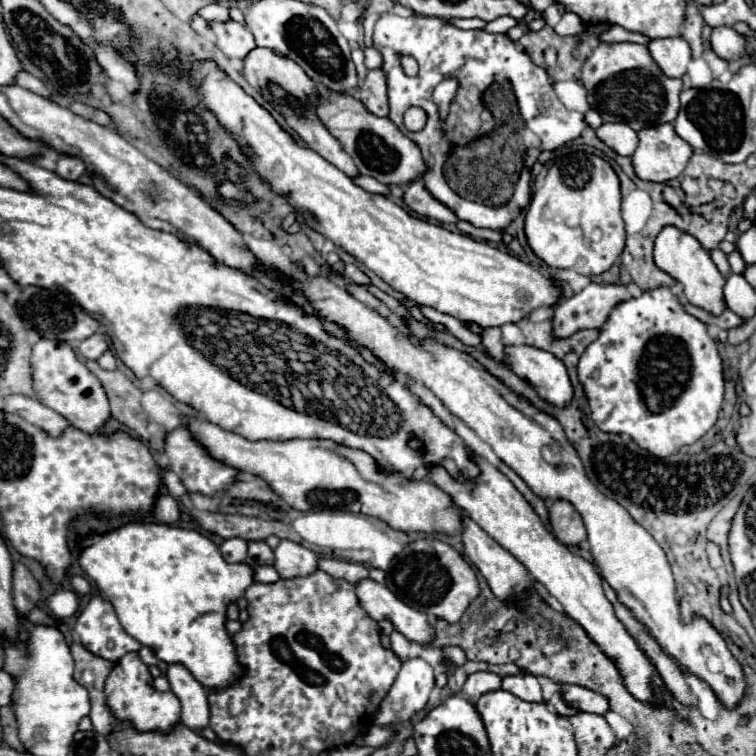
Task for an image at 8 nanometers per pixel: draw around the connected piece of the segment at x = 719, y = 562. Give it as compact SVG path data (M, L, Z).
M709 542L707 546L707 554L709 554L709 562L713 568L721 568L723 566L723 558L721 558L721 550L715 542Z

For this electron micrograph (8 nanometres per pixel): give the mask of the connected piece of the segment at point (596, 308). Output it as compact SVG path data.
M621 282L615 284L595 284L577 292L575 296L561 300L553 316L553 336L567 338L577 330L595 328L599 330L609 318L611 310L619 304L633 298L629 288Z

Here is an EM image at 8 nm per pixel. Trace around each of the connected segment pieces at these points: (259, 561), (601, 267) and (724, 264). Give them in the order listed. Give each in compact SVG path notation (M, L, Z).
M249 542L249 554L245 562L249 566L273 566L273 550L265 542Z
M573 152L563 156L549 168L543 186L535 190L525 214L527 244L551 268L573 268L583 276L603 274L613 266L625 246L625 226L621 220L621 192L619 178L613 168L595 154Z
M713 248L713 250L711 250L711 258L713 258L713 262L717 264L719 272L727 276L727 274L729 274L729 262L727 262L727 256L725 256L725 252L723 252L721 248Z

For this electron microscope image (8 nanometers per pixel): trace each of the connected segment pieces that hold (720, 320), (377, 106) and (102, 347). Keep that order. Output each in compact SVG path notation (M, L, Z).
M683 302L683 308L685 308L691 316L699 318L703 324L707 324L707 326L719 326L719 328L723 328L723 330L729 330L729 328L739 326L739 324L743 322L743 320L741 320L737 314L733 314L731 310L725 310L721 316L713 316L713 314L709 314L709 312L705 312L705 310L689 304L689 302Z
M381 68L367 72L367 78L361 86L361 102L375 116L387 116L389 114L387 82L385 82L385 72Z
M93 334L79 344L79 352L89 360L99 360L101 354L107 350L109 350L109 344L107 344L105 334Z

